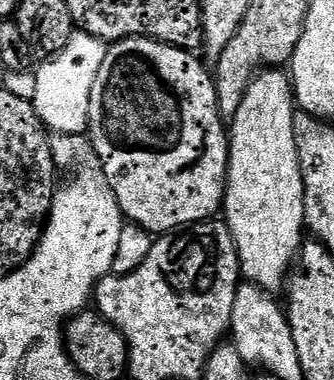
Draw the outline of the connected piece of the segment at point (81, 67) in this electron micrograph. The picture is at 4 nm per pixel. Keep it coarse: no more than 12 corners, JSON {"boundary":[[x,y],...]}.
{"boundary":[[76,30],[34,71],[32,106],[58,134],[88,129],[108,45]]}

